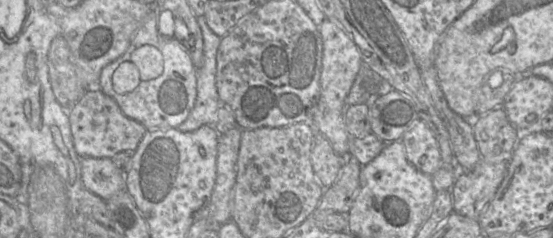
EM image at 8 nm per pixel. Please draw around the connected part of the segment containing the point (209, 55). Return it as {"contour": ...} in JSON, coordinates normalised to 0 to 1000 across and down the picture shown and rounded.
{"contour":[[[358,67],[356,92],[367,151],[367,273],[356,290],[356,408],[338,500],[320,542],[327,555],[349,555],[367,525],[389,525],[392,466],[400,441],[391,361],[391,231],[400,160],[374,105],[369,67]]]}

